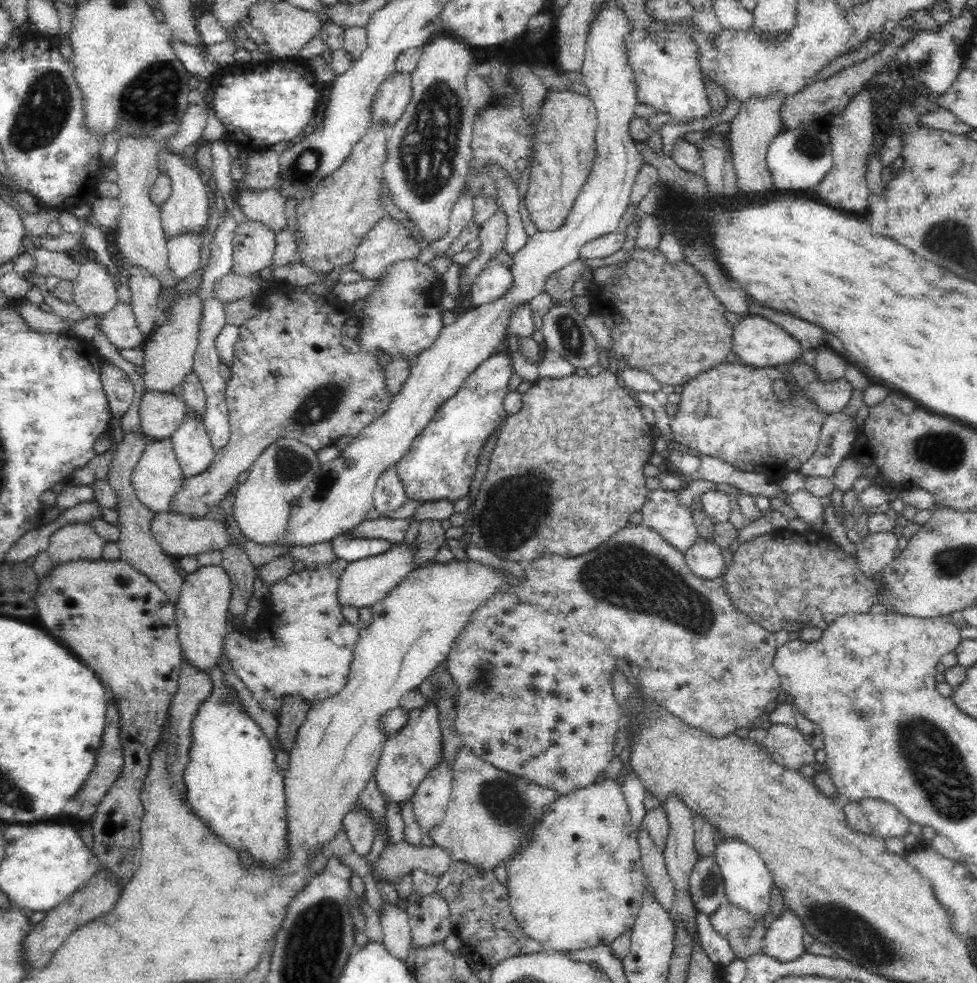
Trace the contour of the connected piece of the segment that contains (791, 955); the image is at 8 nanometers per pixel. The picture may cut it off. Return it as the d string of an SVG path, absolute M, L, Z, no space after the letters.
M784 908L767 928L766 955L779 962L789 962L799 958L805 951L804 933L800 916Z

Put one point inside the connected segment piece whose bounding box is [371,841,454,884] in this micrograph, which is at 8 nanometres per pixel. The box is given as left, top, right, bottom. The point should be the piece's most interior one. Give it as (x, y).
(397, 860)

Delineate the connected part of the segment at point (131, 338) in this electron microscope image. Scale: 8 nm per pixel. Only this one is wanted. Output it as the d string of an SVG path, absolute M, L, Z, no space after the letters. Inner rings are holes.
M118 304L100 318L102 332L116 348L136 349L142 342L131 305Z

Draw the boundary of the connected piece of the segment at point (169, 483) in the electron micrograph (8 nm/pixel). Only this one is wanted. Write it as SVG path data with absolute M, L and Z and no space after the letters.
M170 439L156 441L145 447L143 454L132 468L131 480L138 501L148 507L150 511L153 513L168 513L172 510L173 496L176 496L183 484L183 472Z

